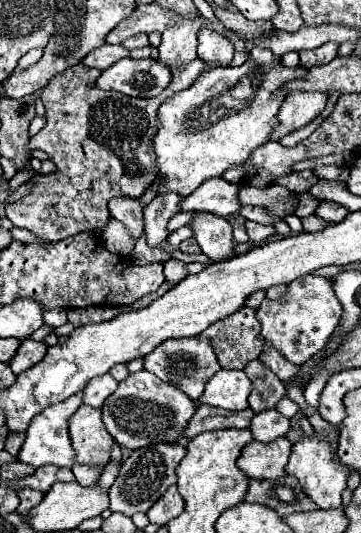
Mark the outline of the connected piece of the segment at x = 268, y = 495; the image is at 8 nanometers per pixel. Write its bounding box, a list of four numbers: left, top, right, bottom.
[244,475,316,517]

